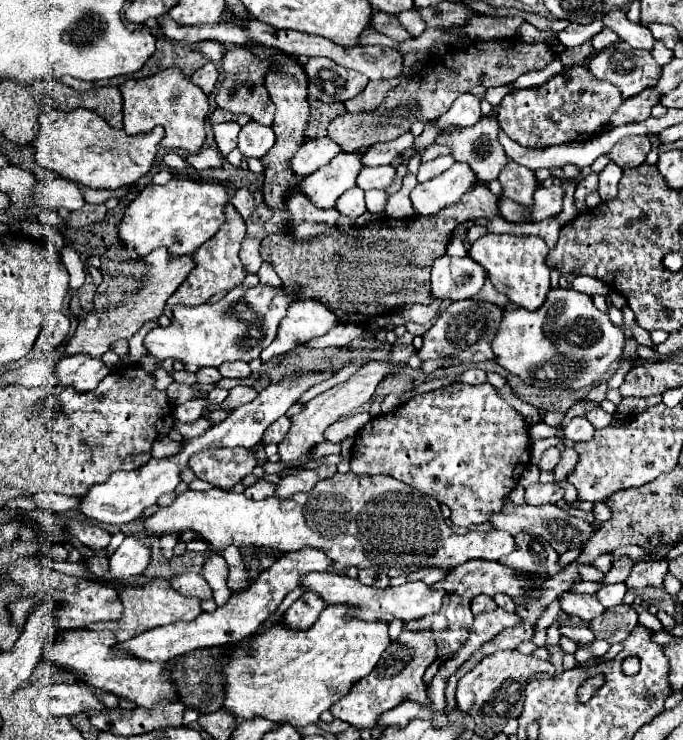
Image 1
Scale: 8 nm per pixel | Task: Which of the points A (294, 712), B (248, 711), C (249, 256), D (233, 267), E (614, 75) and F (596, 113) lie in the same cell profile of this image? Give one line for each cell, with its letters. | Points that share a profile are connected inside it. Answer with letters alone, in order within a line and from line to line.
A B
C
D
E
F

